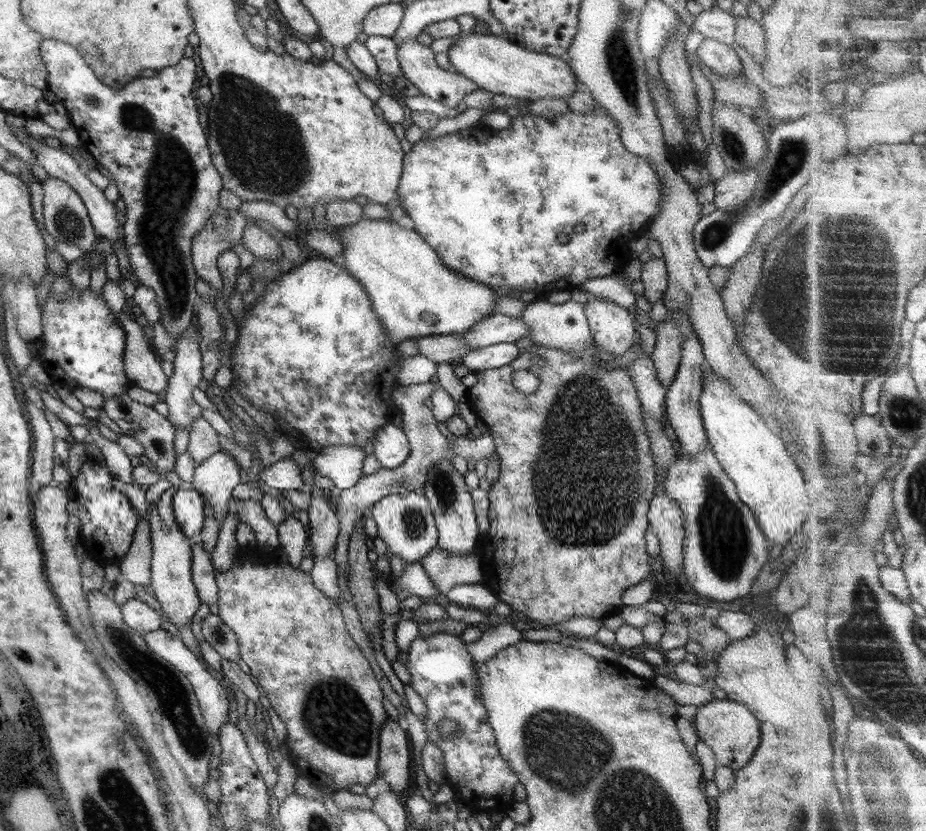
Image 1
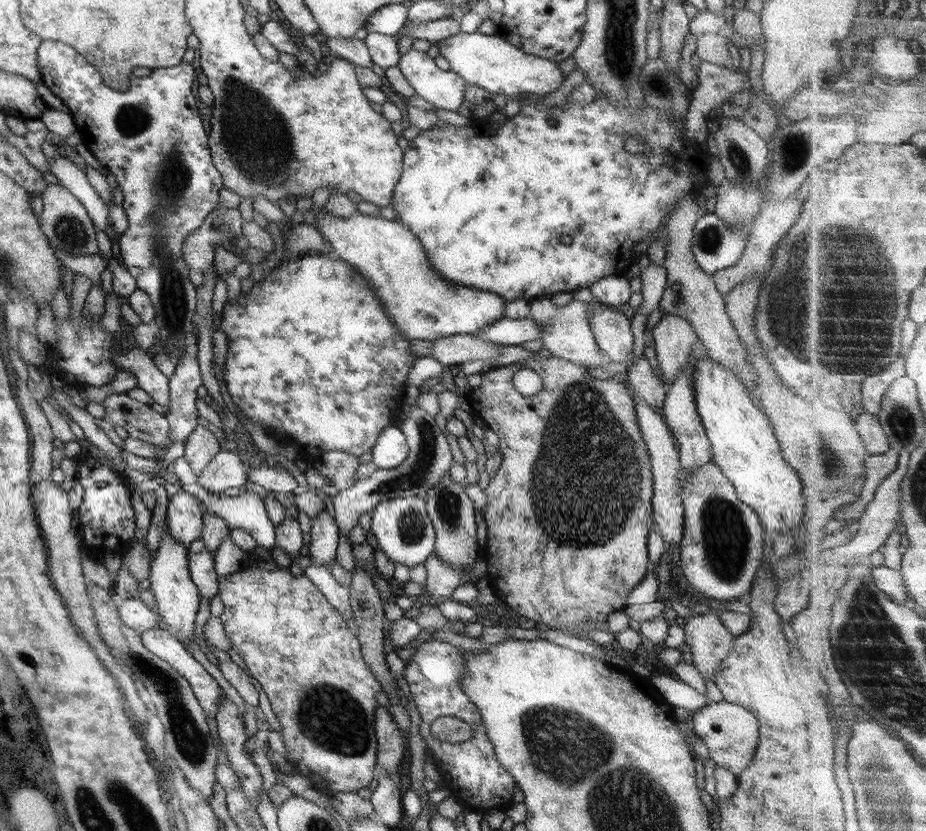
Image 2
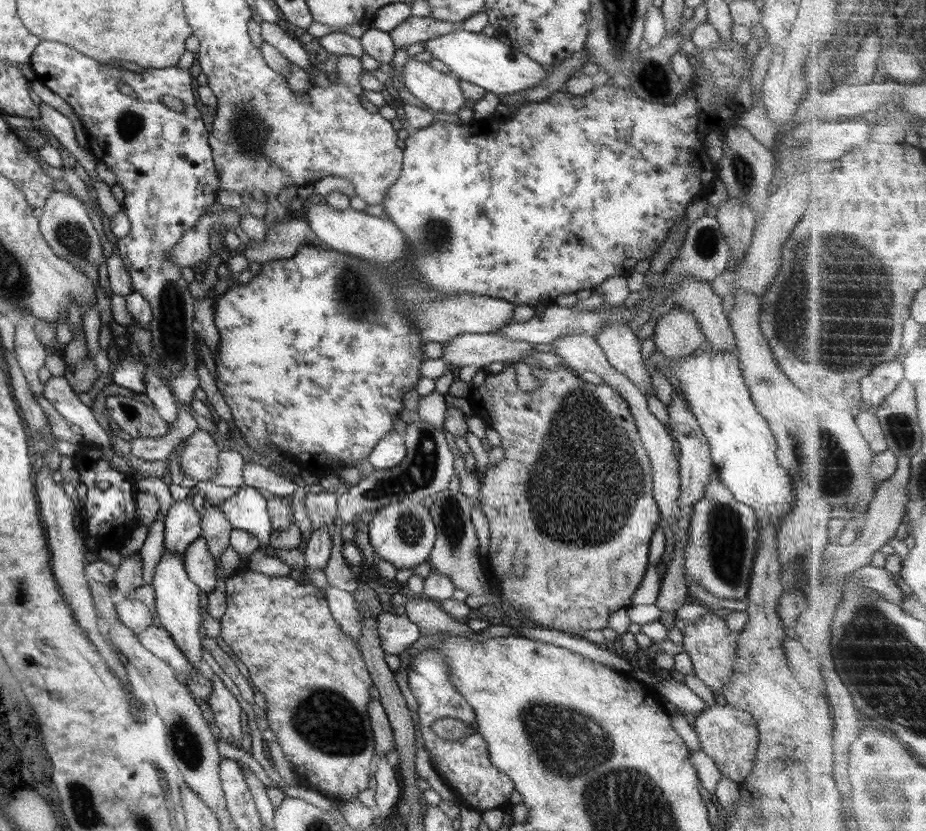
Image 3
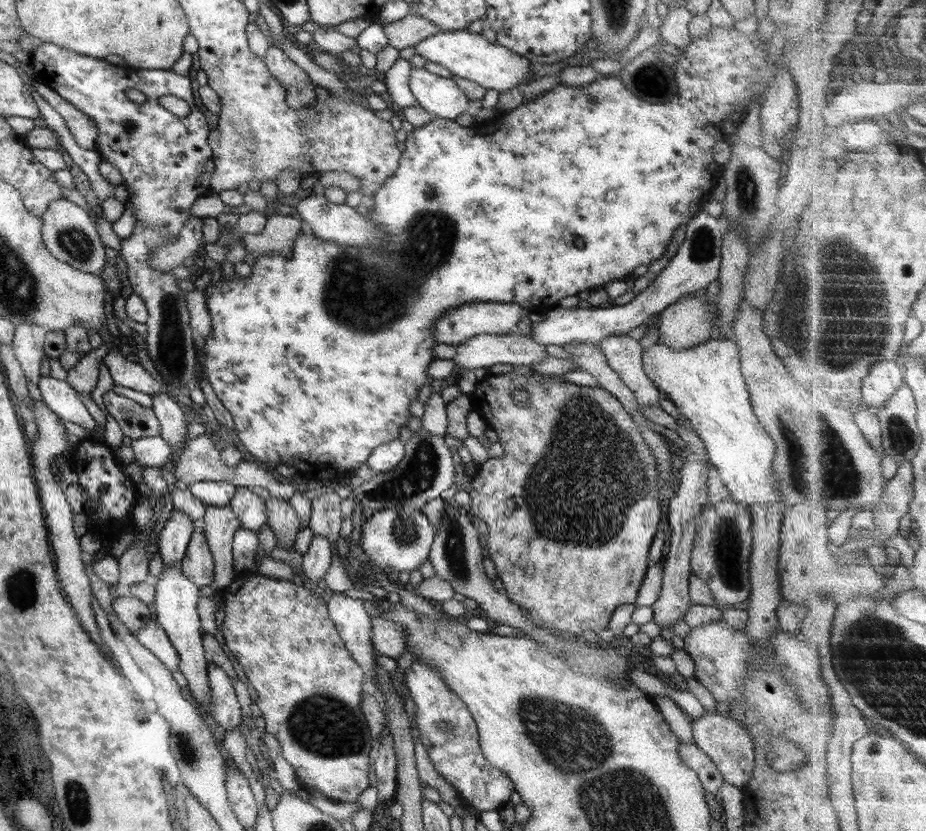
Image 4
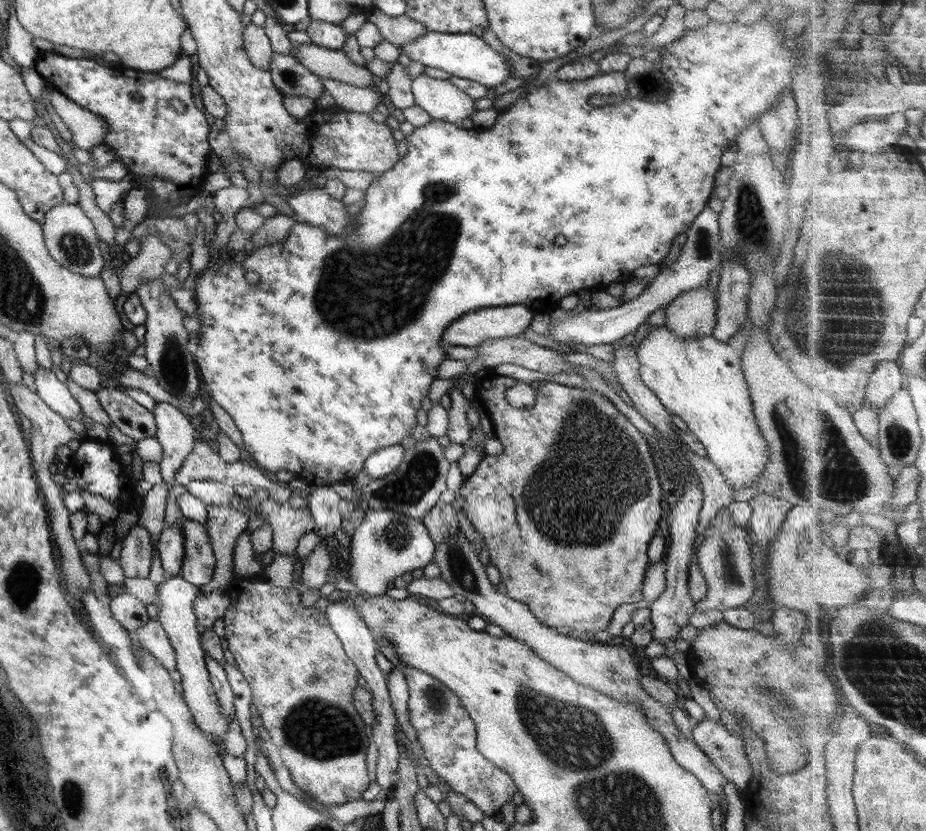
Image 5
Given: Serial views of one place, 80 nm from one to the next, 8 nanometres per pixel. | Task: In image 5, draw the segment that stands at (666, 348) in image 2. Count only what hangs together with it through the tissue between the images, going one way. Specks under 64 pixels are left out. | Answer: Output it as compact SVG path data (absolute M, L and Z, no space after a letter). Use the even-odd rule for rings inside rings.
M706 284L680 292L664 310L664 325L679 340L710 336L715 323L716 293Z

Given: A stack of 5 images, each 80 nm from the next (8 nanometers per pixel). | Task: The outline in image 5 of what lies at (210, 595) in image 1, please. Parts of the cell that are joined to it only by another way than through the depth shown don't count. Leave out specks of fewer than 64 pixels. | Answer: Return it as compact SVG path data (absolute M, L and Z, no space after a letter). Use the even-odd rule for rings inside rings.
M183 518L178 526L183 537L183 558L179 576L196 587L209 583L216 560L206 528L201 523Z

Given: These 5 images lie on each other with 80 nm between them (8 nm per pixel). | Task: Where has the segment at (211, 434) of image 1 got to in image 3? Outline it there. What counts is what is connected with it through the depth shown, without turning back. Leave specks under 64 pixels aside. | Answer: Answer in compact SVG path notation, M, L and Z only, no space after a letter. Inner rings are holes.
M197 429L185 440L186 445L179 458L180 471L183 477L210 481L218 469L218 448L211 433Z

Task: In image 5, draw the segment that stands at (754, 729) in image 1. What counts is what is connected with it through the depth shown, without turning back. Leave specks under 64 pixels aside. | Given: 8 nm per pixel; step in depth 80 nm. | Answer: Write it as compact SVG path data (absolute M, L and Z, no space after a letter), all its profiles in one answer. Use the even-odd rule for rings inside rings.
M706 717L695 723L691 734L692 741L726 780L733 782L737 790L745 790L752 768L746 759L742 739L731 735L720 721Z

